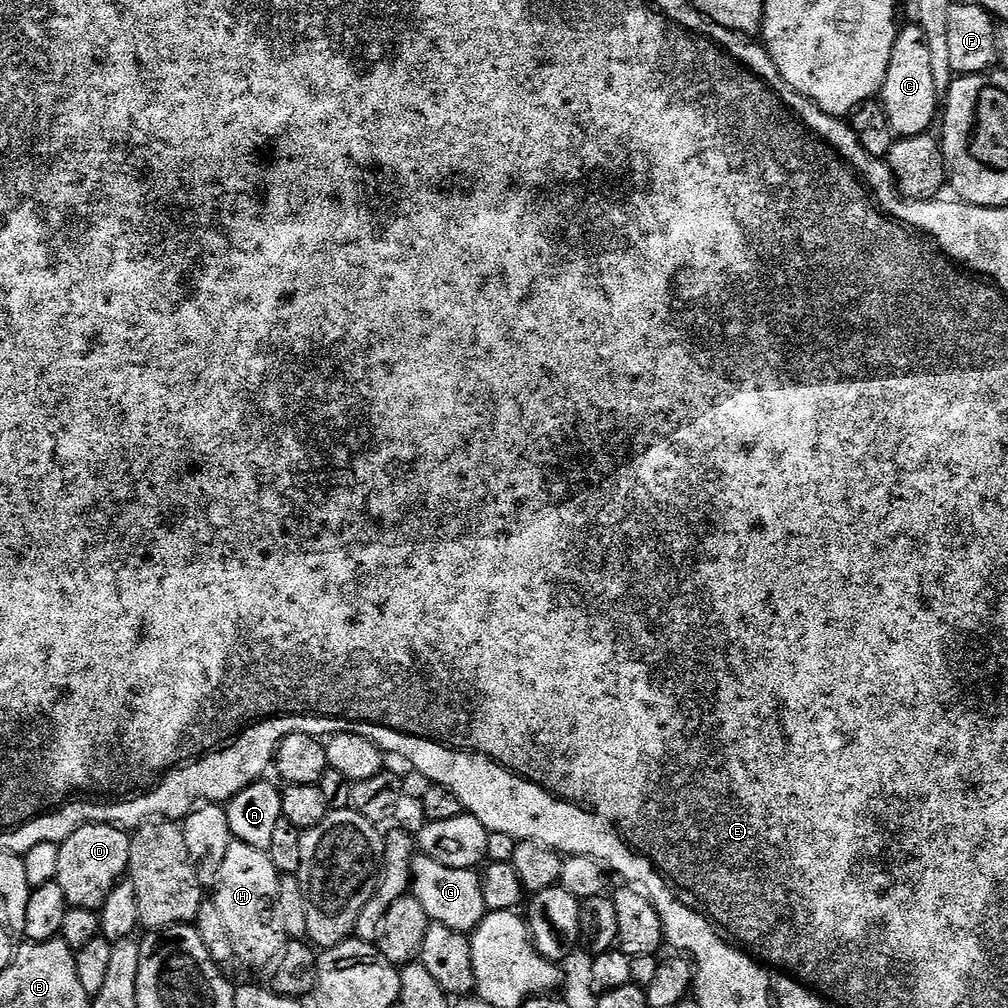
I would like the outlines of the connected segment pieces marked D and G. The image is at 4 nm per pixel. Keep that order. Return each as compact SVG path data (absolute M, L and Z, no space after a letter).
M87 824L60 845L58 854L58 886L66 893L69 905L73 908L103 908L106 898L110 898L110 890L125 879L130 862L129 833L122 828L109 824Z
M417 855L412 862L412 887L411 895L416 896L428 914L429 921L445 924L454 930L465 934L471 934L484 921L488 912L486 898L482 894L484 885L481 873L471 868L451 868L442 862L438 862L433 856Z

